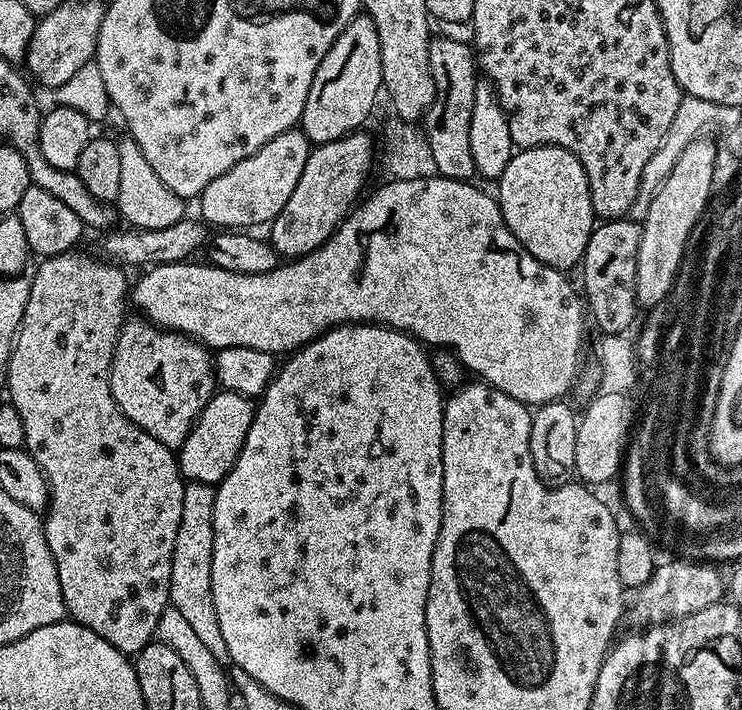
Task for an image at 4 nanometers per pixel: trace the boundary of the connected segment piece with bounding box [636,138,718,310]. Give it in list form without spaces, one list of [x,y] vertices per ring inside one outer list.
[[[705,138],[692,140],[678,154],[674,170],[657,188],[647,201],[648,209],[640,224],[640,245],[638,246],[638,270],[636,271],[636,303],[641,309],[651,310],[658,302],[668,297],[676,275],[680,273],[680,263],[684,261],[684,251],[688,249],[688,239],[692,231],[701,223],[709,205],[710,186],[718,174],[718,149]]]

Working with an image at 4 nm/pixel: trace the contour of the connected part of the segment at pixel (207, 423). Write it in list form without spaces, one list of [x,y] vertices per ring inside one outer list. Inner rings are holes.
[[[227,390],[212,395],[210,402],[206,402],[200,411],[199,418],[193,422],[186,442],[178,449],[180,475],[185,481],[215,486],[224,480],[240,456],[255,413],[253,401],[247,396]]]

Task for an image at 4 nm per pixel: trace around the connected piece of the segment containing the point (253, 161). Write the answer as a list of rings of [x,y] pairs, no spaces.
[[[299,127],[278,134],[278,138],[270,138],[262,150],[250,154],[250,158],[242,158],[242,162],[226,170],[226,174],[218,174],[218,178],[200,192],[199,215],[209,225],[217,224],[215,227],[220,230],[248,230],[251,224],[262,223],[264,216],[266,220],[280,212],[290,194],[294,194],[294,186],[298,186],[298,178],[302,178],[302,166],[306,166],[309,151],[306,134]]]

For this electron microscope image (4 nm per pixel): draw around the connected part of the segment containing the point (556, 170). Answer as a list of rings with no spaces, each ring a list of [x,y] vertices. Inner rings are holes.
[[[546,144],[542,148],[526,148],[517,151],[506,166],[506,170],[498,181],[498,203],[504,215],[504,225],[522,242],[538,262],[551,268],[557,268],[562,273],[567,273],[581,263],[584,251],[590,242],[590,234],[598,223],[596,211],[592,209],[590,186],[586,178],[586,170],[582,170],[582,162],[570,150],[556,148],[553,144]]]

